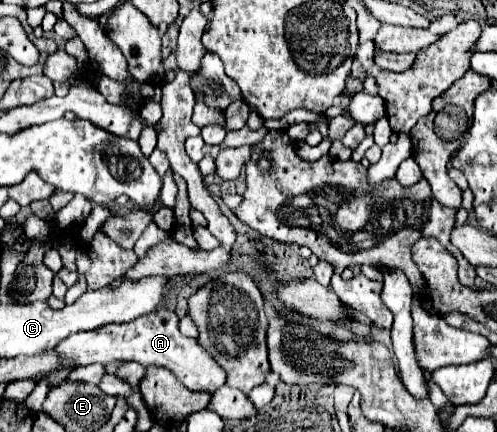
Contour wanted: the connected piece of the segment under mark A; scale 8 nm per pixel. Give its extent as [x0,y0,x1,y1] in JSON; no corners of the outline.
[55,308,225,392]

